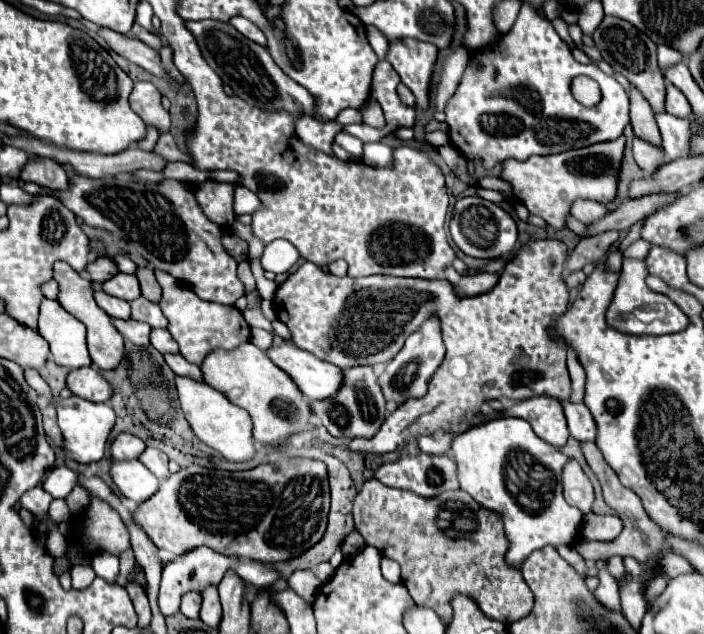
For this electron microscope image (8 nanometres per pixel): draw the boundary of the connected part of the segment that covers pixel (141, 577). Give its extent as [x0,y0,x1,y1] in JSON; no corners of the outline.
[117,549,147,589]

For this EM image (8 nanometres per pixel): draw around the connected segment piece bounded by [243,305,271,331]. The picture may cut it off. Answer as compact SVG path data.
M255 305L253 309L245 309L243 317L249 323L249 327L261 327L261 329L269 329L271 331L271 321L267 321L267 317L263 315L261 305Z

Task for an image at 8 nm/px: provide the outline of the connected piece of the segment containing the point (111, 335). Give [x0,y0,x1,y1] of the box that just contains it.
[53,261,123,369]

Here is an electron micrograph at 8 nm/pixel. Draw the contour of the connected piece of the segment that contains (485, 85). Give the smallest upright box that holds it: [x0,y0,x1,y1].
[445,3,629,169]

